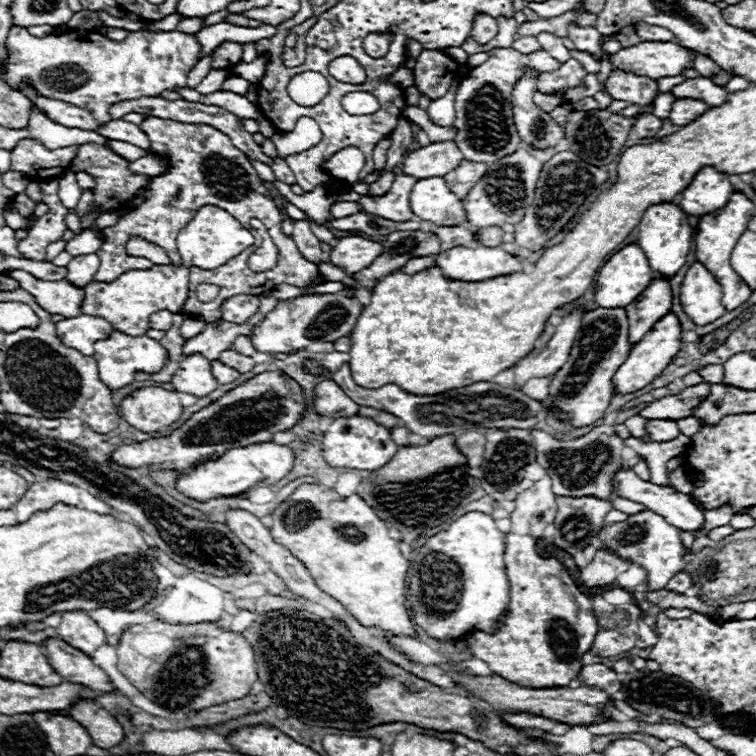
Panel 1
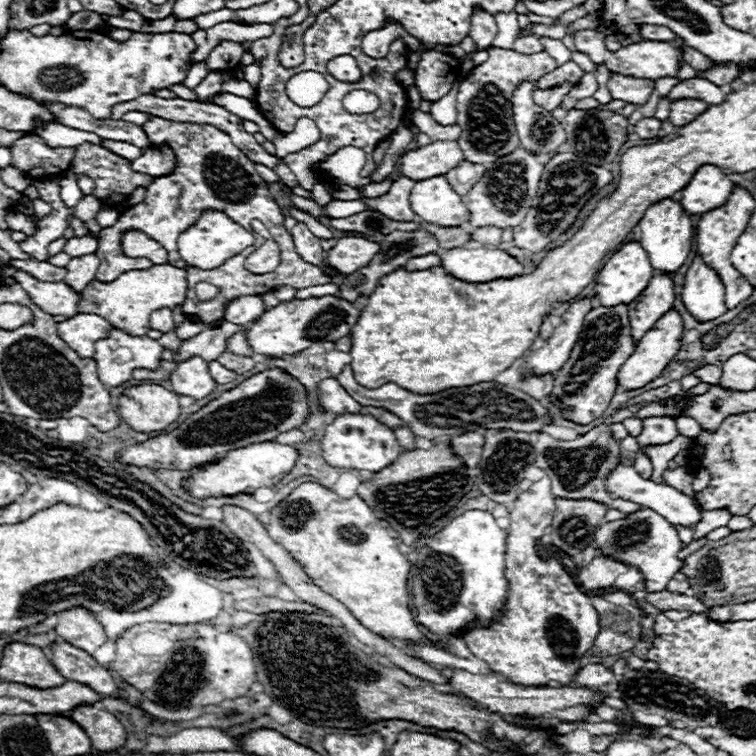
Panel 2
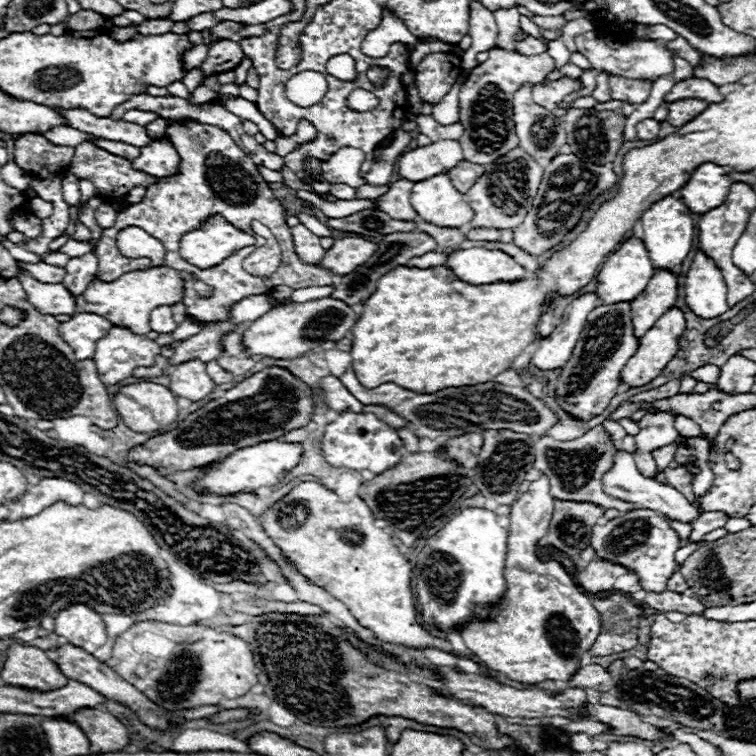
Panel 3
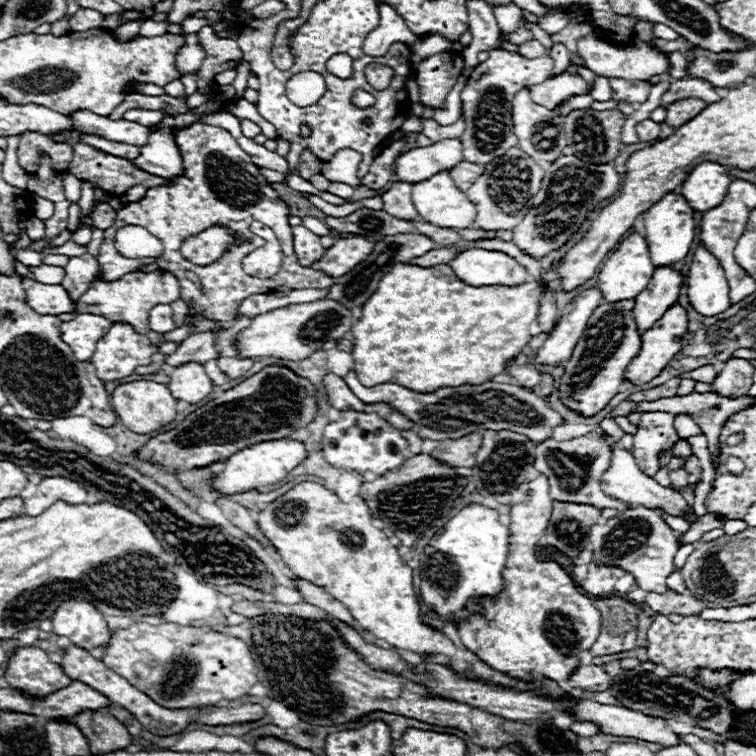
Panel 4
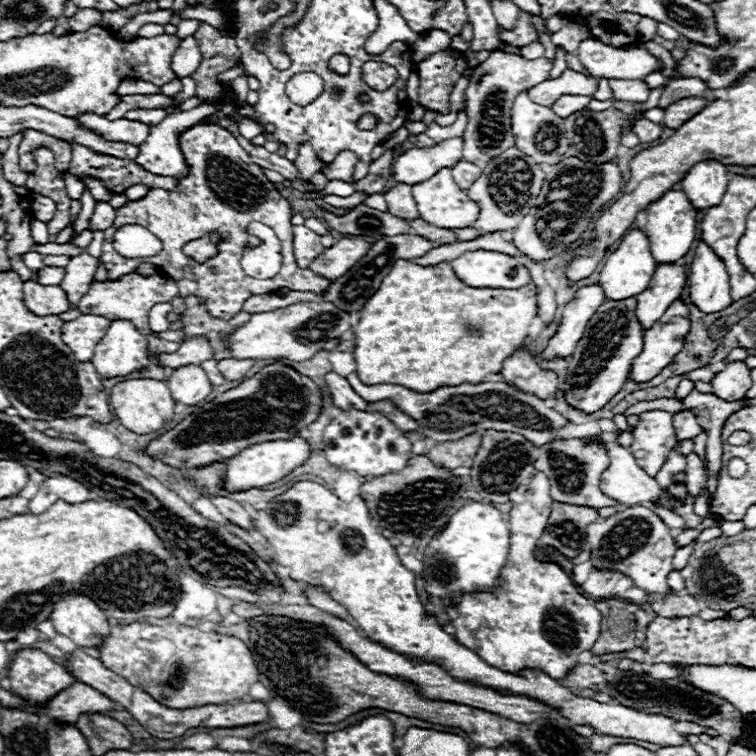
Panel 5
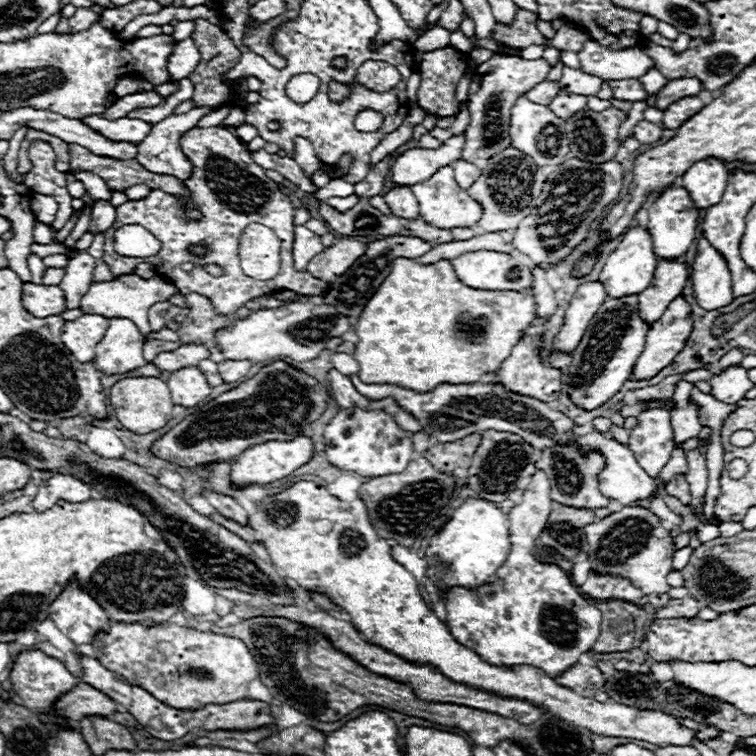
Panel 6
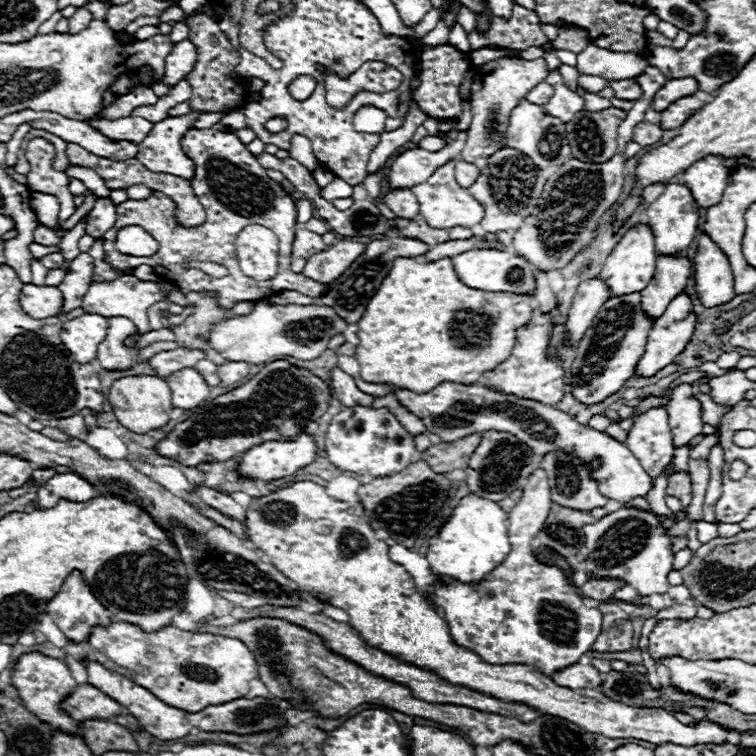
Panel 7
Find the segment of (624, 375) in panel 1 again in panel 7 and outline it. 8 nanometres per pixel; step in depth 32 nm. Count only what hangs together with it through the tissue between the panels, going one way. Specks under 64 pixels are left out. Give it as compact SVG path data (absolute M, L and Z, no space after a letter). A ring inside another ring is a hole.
M682 292L678 294L666 308L666 312L654 322L652 330L648 332L648 340L646 340L646 350L642 354L642 358L638 360L636 366L636 376L654 376L658 370L662 370L664 366L672 364L674 358L684 350L684 346L688 344L692 332L694 332L694 324L696 324L696 316L692 312L692 302L690 298Z

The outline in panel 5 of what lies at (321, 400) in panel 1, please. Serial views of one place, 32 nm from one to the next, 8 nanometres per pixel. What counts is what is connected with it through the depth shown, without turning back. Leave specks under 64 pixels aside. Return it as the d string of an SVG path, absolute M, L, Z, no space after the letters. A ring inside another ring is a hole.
M326 374L326 388L328 388L328 394L332 398L332 404L340 410L350 410L350 408L356 408L356 410L366 410L368 402L364 402L362 398L356 396L356 392L348 386L346 378L340 376L340 374Z

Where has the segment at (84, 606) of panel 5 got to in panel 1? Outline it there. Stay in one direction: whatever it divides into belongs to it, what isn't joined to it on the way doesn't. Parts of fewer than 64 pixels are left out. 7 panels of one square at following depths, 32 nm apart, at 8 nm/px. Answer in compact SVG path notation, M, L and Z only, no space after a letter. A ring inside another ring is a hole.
M80 610L62 612L62 620L60 620L56 632L66 644L70 644L72 648L76 648L88 656L94 656L94 652L102 644L106 644L104 630Z

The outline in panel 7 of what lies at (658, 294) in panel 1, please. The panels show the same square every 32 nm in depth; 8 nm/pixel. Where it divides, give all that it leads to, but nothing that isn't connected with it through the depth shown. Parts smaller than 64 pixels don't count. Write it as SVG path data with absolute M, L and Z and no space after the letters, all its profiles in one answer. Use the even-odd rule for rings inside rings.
M658 256L656 274L652 282L640 292L642 294L640 306L650 320L656 320L658 316L664 314L666 306L686 288L690 274L692 274L692 264L686 258Z

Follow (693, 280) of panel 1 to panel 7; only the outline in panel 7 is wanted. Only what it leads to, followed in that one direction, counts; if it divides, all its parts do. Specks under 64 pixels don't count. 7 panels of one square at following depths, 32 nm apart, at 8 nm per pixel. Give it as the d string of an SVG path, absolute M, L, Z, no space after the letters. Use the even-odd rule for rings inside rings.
M702 234L698 240L698 252L692 268L696 294L706 308L726 304L734 298L734 276L730 262L706 234Z

